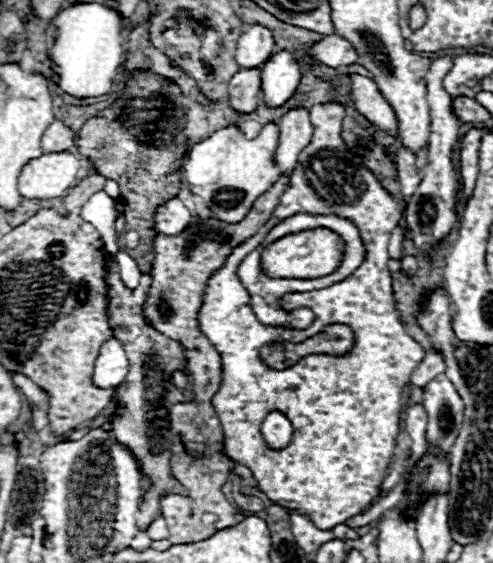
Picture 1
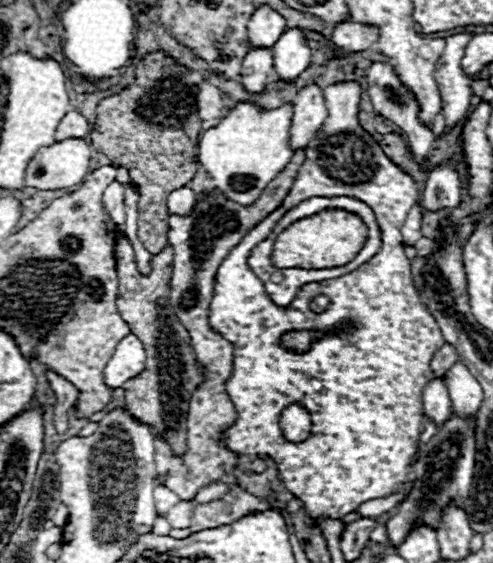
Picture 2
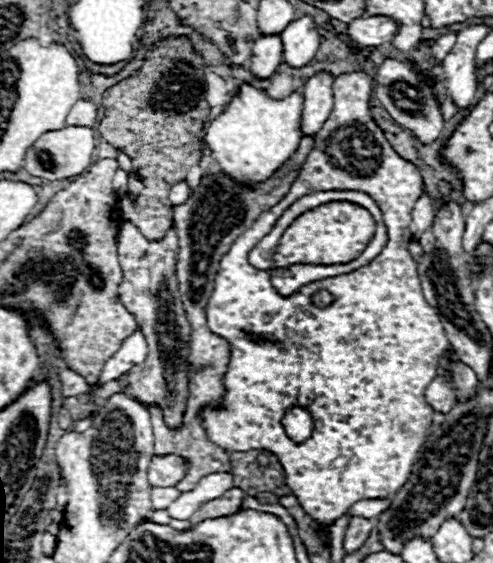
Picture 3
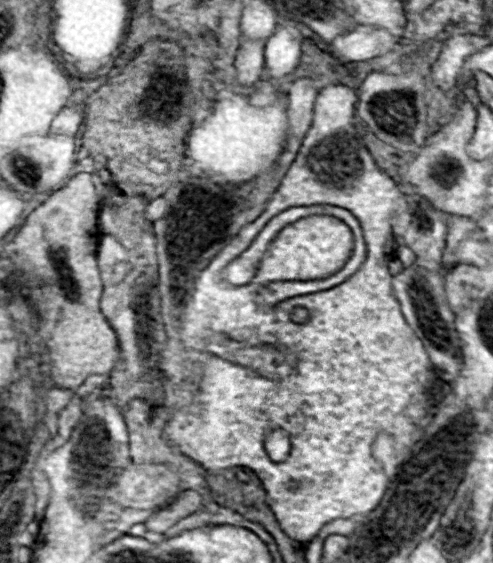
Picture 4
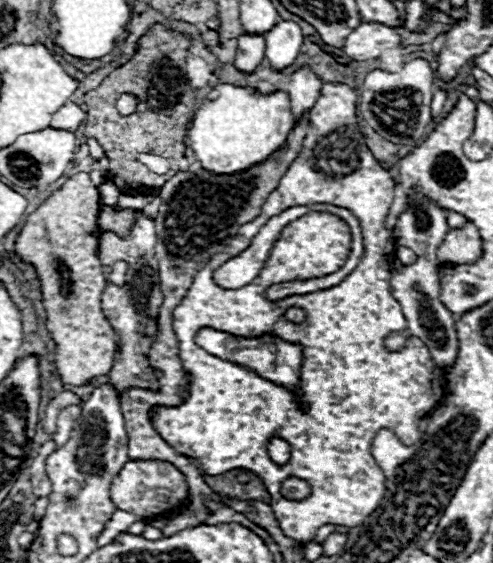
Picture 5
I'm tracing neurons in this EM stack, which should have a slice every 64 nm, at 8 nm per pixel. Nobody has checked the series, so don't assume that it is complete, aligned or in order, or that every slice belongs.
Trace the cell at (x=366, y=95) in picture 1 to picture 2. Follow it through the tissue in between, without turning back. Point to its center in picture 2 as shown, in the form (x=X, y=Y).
(x=396, y=102)

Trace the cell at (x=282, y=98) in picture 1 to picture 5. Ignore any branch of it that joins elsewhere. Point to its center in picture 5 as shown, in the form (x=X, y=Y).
(x=284, y=41)

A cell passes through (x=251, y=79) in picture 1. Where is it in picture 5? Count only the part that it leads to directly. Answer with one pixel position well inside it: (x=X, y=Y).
(x=251, y=49)

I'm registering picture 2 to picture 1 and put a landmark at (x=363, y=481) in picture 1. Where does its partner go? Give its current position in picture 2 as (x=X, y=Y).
(x=383, y=467)

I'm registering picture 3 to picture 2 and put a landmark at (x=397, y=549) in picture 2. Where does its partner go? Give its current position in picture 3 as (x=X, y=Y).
(x=397, y=546)

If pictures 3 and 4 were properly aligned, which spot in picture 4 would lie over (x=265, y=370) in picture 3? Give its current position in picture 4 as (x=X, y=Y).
(x=244, y=386)

